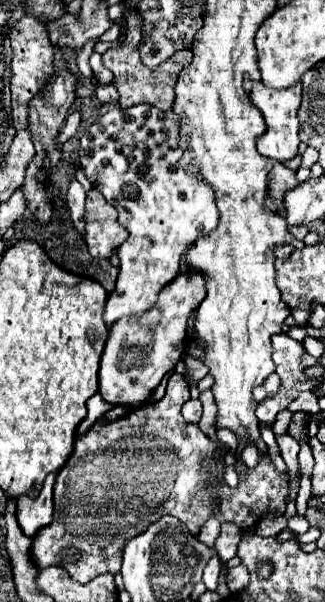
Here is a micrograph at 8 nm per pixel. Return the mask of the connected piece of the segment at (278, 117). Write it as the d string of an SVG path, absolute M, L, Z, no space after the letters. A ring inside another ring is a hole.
M245 74L245 92L249 94L251 102L259 108L259 112L265 118L267 130L263 136L257 138L257 150L271 158L271 160L279 160L285 162L289 158L297 156L297 148L299 148L299 155L302 155L307 149L307 144L299 140L299 120L297 120L297 108L301 104L301 82L283 88L283 90L275 90L275 88L267 88L263 82L253 82L247 74ZM300 144L300 145L299 145Z

